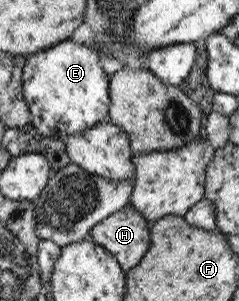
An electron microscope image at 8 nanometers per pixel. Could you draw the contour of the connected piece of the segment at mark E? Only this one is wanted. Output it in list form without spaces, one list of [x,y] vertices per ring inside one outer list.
[[[61,41],[35,54],[25,55],[22,67],[22,99],[30,114],[30,123],[39,134],[65,141],[69,134],[77,134],[91,126],[107,119],[109,93],[107,93],[108,78],[101,64],[98,53],[93,47],[73,41]]]

